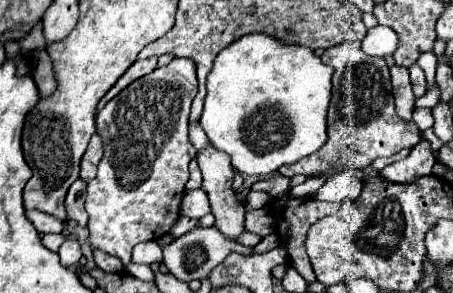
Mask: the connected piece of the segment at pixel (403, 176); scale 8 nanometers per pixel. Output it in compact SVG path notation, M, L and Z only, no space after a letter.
M421 140L413 150L411 154L401 160L401 162L395 162L387 168L383 168L381 172L381 178L389 180L389 182L399 182L399 184L407 184L407 182L413 182L421 176L427 176L431 174L433 166L437 164L437 158L431 150L431 144L429 140Z

